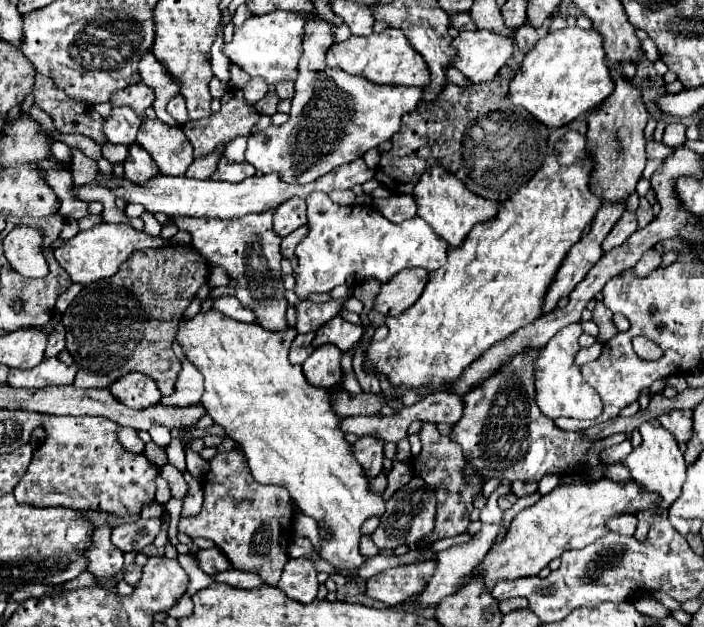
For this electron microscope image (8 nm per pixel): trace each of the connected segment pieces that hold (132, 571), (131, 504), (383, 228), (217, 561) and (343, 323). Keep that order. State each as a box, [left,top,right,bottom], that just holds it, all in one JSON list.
[[124,563,142,587],[14,415,158,517],[292,191,448,299],[196,547,232,575],[312,315,364,351]]

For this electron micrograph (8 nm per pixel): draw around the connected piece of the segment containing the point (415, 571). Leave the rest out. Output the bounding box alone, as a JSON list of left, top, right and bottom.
[366,559,436,607]

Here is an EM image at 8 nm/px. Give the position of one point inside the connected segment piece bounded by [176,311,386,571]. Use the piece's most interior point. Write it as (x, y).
(291, 435)

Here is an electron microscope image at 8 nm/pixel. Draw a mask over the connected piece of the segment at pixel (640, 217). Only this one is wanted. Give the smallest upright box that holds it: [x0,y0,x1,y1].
[636,198,653,229]

